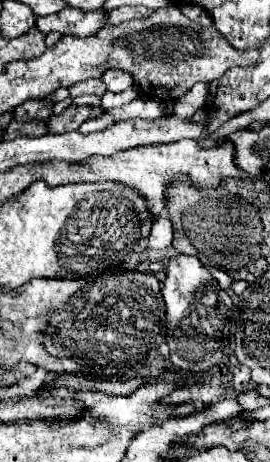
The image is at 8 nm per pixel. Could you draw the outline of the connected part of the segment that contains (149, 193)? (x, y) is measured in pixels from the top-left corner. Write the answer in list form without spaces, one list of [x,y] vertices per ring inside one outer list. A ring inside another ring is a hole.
[[[178,140],[176,144],[152,144],[152,146],[136,146],[122,152],[116,152],[112,156],[92,156],[88,162],[70,164],[62,160],[54,160],[40,166],[38,176],[26,176],[32,180],[44,180],[50,186],[64,186],[64,184],[80,184],[80,182],[116,182],[130,188],[136,188],[140,196],[144,196],[148,204],[150,216],[156,220],[160,214],[166,212],[166,192],[174,180],[188,180],[196,184],[198,188],[216,188],[228,178],[242,178],[248,180],[250,176],[244,176],[244,170],[236,166],[236,148],[232,148],[232,142],[226,142],[222,146],[214,148],[202,148],[196,140]],[[44,168],[50,168],[52,172],[44,174]]]

